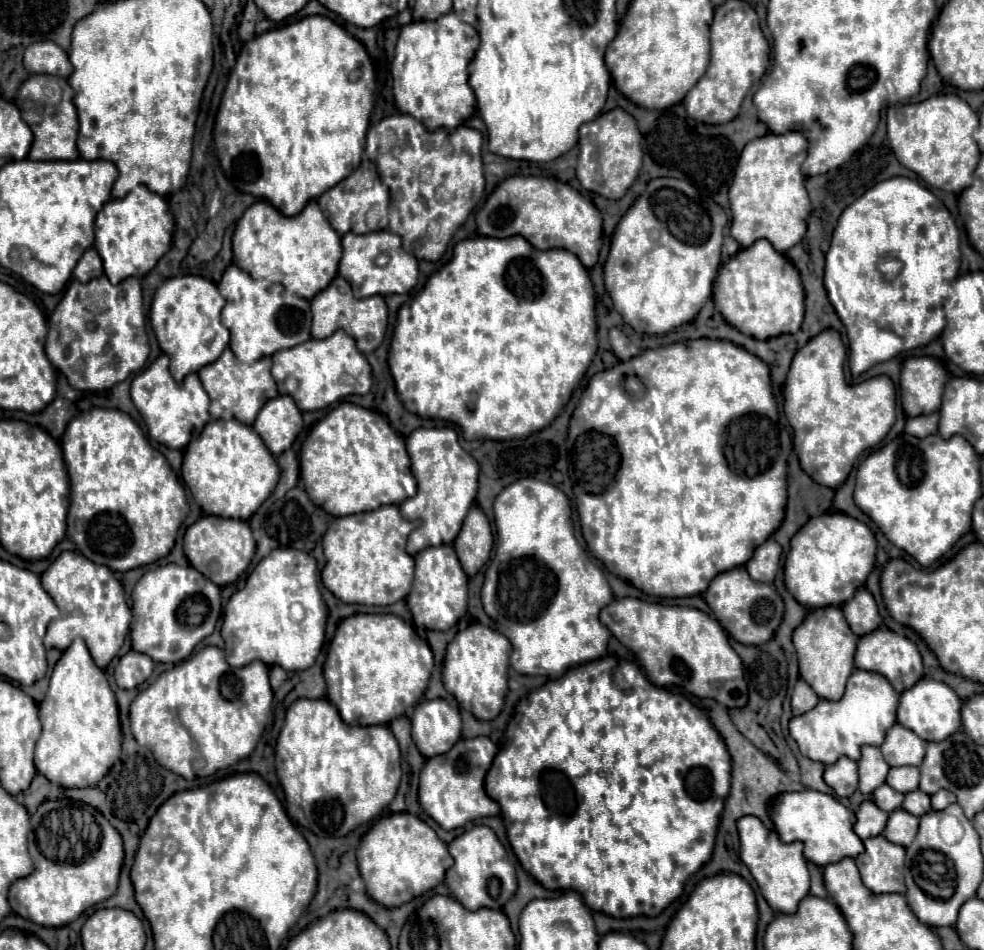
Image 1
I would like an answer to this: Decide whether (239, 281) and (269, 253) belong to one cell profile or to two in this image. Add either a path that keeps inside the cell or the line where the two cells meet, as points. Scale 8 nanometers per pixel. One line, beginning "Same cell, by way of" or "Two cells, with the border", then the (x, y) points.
Two cells, with the border (233, 263), (241, 268), (241, 270), (248, 272), (249, 276), (255, 280), (266, 280), (282, 284), (288, 291), (310, 301)

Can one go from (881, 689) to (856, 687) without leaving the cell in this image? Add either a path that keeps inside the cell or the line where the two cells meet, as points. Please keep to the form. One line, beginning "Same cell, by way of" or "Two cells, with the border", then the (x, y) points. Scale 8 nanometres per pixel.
Same cell, by way of (871, 697)

